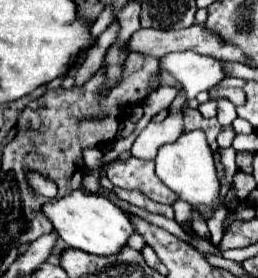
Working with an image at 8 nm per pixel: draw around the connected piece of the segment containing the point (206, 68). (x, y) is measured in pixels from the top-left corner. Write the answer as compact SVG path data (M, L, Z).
M175 52L159 58L159 70L169 72L187 90L189 100L225 78L221 64L221 60L191 52Z

